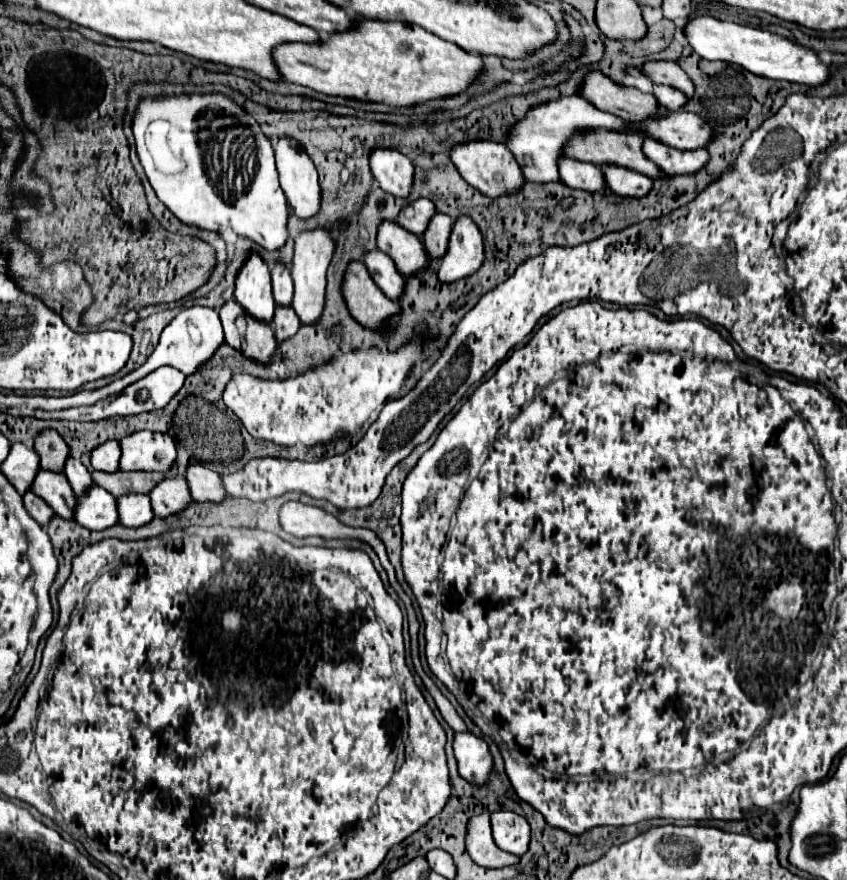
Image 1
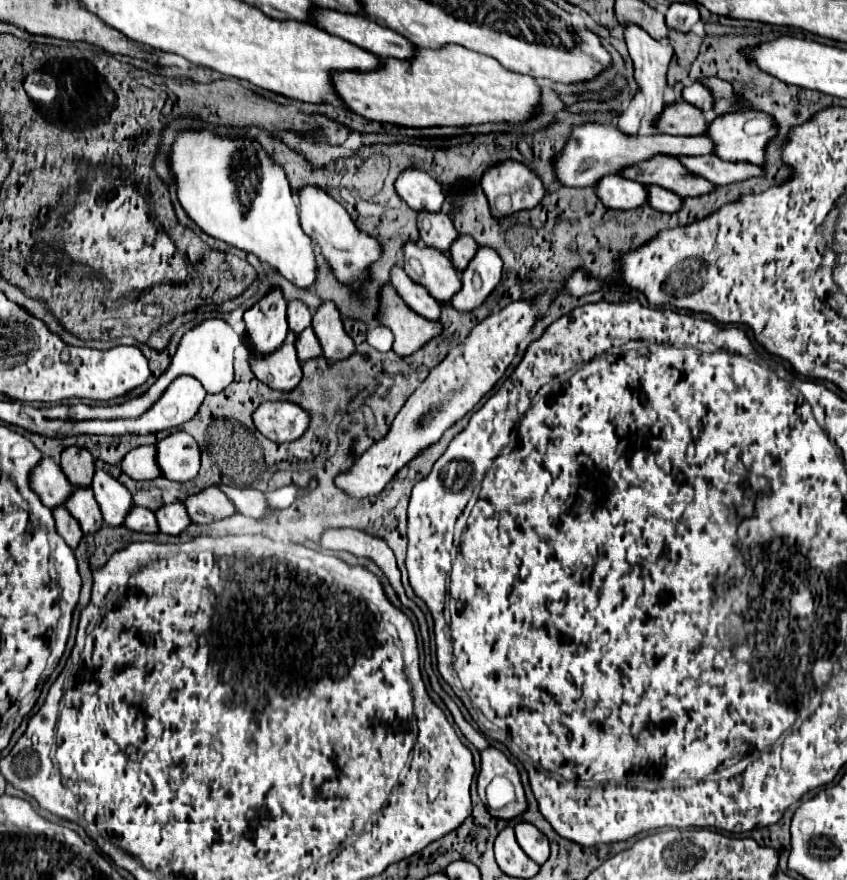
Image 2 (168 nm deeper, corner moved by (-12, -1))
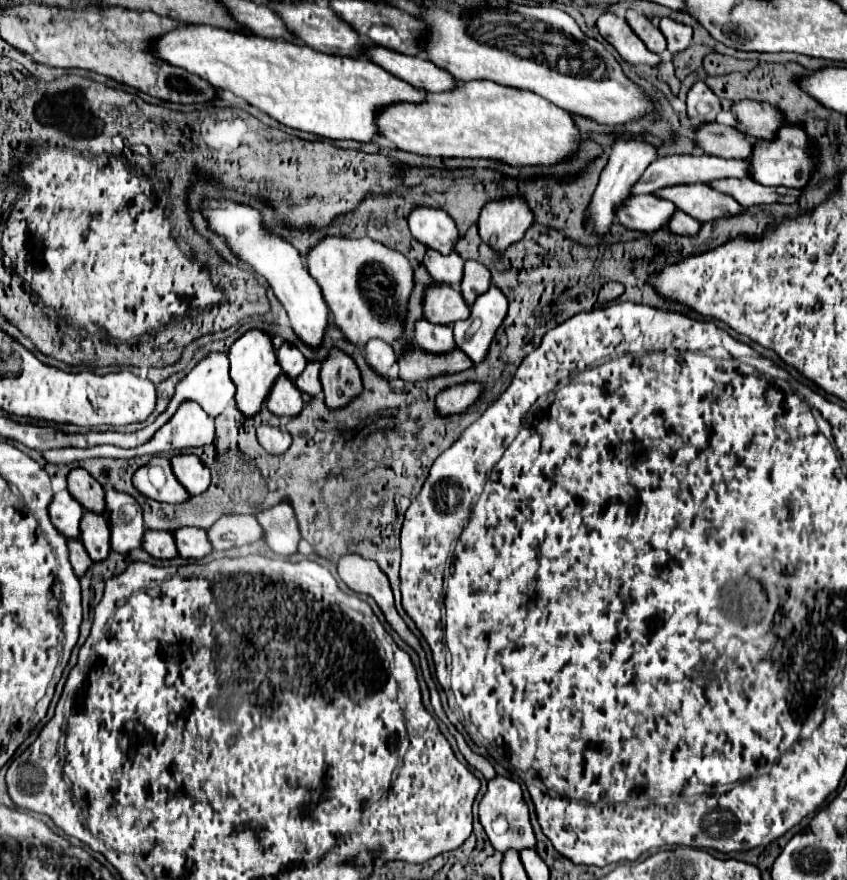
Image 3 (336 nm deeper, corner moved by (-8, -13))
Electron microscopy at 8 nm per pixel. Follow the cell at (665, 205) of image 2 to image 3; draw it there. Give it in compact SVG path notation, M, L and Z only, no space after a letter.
M676 213L676 217L672 217L672 221L670 221L670 231L672 233L676 233L676 235L684 235L684 237L694 237L698 231L700 231L700 227L702 227L702 223L700 221L696 221L696 219L692 219L690 215L686 215L686 213Z

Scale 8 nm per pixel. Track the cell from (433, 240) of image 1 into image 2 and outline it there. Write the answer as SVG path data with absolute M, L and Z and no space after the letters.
M458 235L458 239L452 243L450 247L450 259L454 263L454 267L460 271L460 269L466 269L468 261L474 257L478 245L476 241L472 241L472 237L468 235Z

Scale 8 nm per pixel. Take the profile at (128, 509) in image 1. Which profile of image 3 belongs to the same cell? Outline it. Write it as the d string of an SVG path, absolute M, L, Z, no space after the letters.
M178 529L174 537L180 555L186 559L202 559L212 553L212 543L208 541L208 533L204 529Z

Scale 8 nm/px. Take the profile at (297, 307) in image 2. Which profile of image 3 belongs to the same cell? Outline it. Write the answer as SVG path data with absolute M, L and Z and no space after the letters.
M284 343L278 353L276 353L276 359L278 359L278 365L282 367L282 373L290 379L290 381L296 381L296 377L304 371L306 367L306 359L304 355L290 343Z

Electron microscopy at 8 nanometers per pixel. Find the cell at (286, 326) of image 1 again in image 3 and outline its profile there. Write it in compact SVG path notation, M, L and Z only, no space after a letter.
M308 363L304 373L296 379L296 387L302 391L302 393L308 393L312 397L316 397L320 391L322 391L322 385L320 385L320 363Z

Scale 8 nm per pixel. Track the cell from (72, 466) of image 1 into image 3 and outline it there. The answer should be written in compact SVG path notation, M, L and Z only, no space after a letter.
M106 489L108 511L106 519L112 529L112 549L116 553L130 553L132 549L142 547L144 537L144 521L142 509L128 493L120 493L114 489Z

